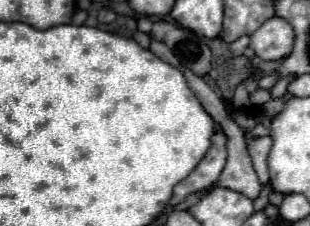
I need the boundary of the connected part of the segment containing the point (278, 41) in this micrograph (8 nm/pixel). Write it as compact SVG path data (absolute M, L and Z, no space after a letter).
M282 17L268 19L254 35L250 35L250 49L264 61L280 61L292 51L294 31Z

